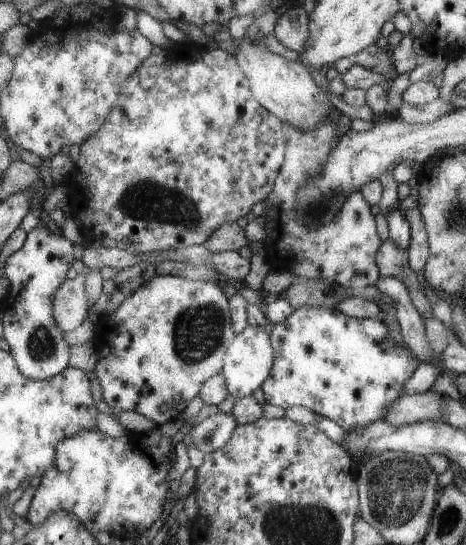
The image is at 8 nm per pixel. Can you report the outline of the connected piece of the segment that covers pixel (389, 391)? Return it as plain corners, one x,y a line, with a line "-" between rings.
331,303
294,309
288,318
275,326
270,336
273,336
276,362
262,386
265,402
285,410
292,407
309,408
313,413
333,420
347,432
383,417
394,402
404,395
403,386
418,367
410,354
390,337
384,320
349,317
332,308

